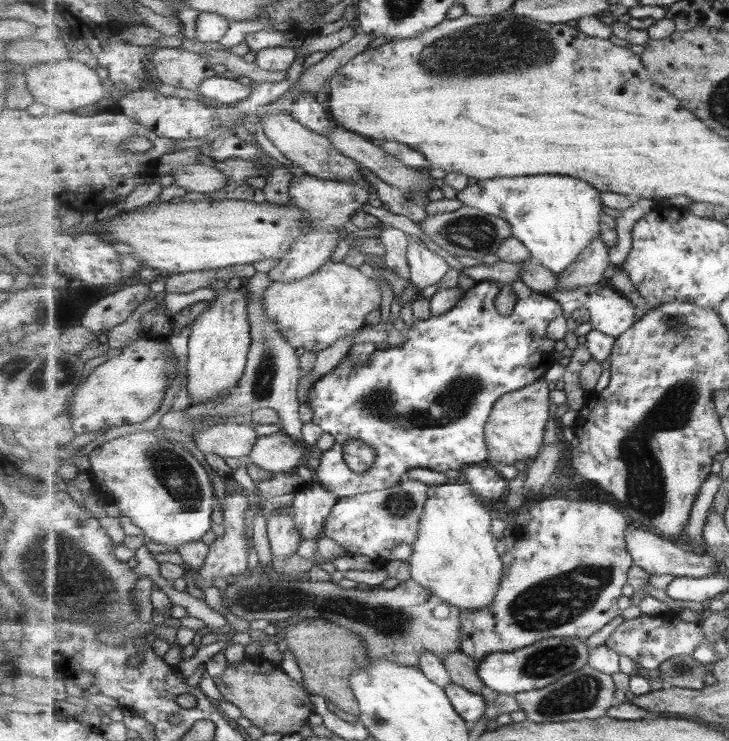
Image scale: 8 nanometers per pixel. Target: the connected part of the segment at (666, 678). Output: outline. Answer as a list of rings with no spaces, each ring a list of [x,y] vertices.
[[[682,654],[663,662],[657,675],[664,683],[664,688],[705,690],[705,674],[708,671],[712,671],[710,665],[698,662],[690,654]]]

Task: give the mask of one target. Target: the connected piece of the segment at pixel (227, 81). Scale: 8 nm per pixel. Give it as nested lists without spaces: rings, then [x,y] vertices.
[[[213,76],[203,81],[197,91],[207,98],[214,99],[219,104],[234,105],[247,100],[257,85],[258,83],[254,81],[247,86],[247,84],[241,84],[231,78]]]

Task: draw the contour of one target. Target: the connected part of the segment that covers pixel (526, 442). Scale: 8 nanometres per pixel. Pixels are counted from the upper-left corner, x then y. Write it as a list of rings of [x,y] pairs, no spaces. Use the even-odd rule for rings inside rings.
[[[539,379],[537,382],[519,391],[503,395],[495,403],[490,420],[486,425],[486,441],[490,451],[489,461],[512,465],[515,462],[529,461],[537,458],[545,442],[547,420],[551,418],[551,388],[549,381]]]

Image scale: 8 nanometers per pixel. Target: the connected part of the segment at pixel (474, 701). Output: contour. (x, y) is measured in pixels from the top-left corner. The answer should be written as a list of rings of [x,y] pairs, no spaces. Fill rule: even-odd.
[[[451,683],[446,686],[446,693],[450,696],[451,702],[457,709],[457,712],[472,724],[481,720],[486,714],[487,704],[485,697],[477,692],[467,690],[463,685]]]

